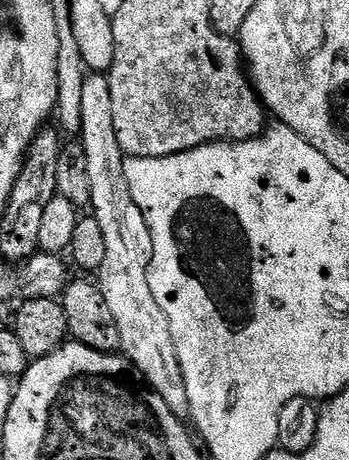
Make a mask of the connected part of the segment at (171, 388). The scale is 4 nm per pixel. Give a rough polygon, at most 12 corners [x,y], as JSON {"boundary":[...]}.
{"boundary":[[107,74],[85,78],[78,141],[119,350],[173,413],[190,397],[148,280],[154,241],[126,185]]}

